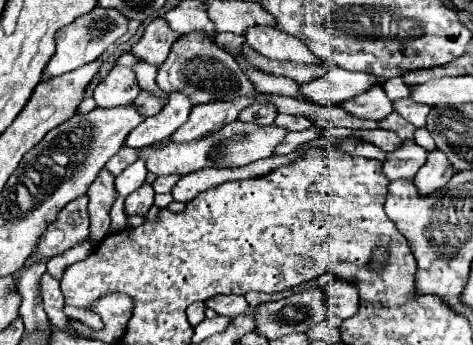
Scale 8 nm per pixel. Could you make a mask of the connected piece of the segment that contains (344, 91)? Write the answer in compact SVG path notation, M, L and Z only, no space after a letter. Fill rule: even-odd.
M330 66L330 70L322 78L302 84L300 90L310 102L332 106L354 96L360 96L374 84L384 84L384 80L368 72L346 72L344 68Z

